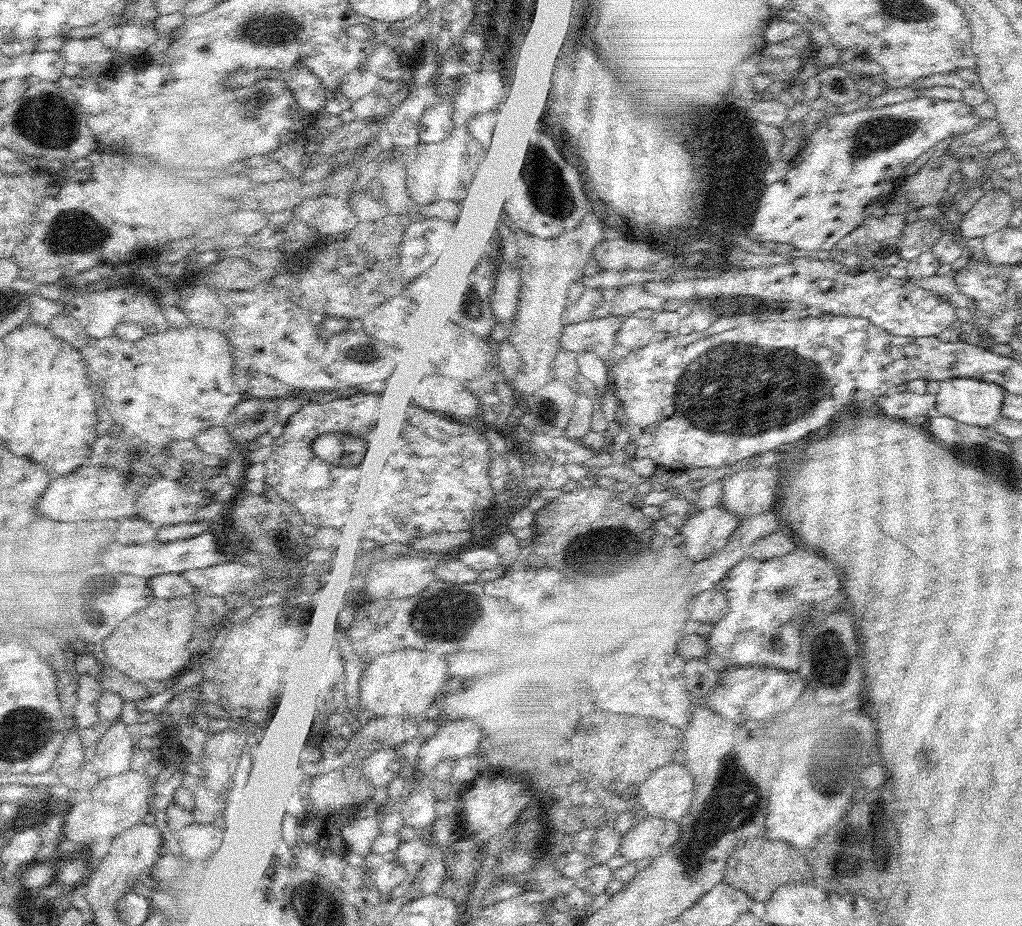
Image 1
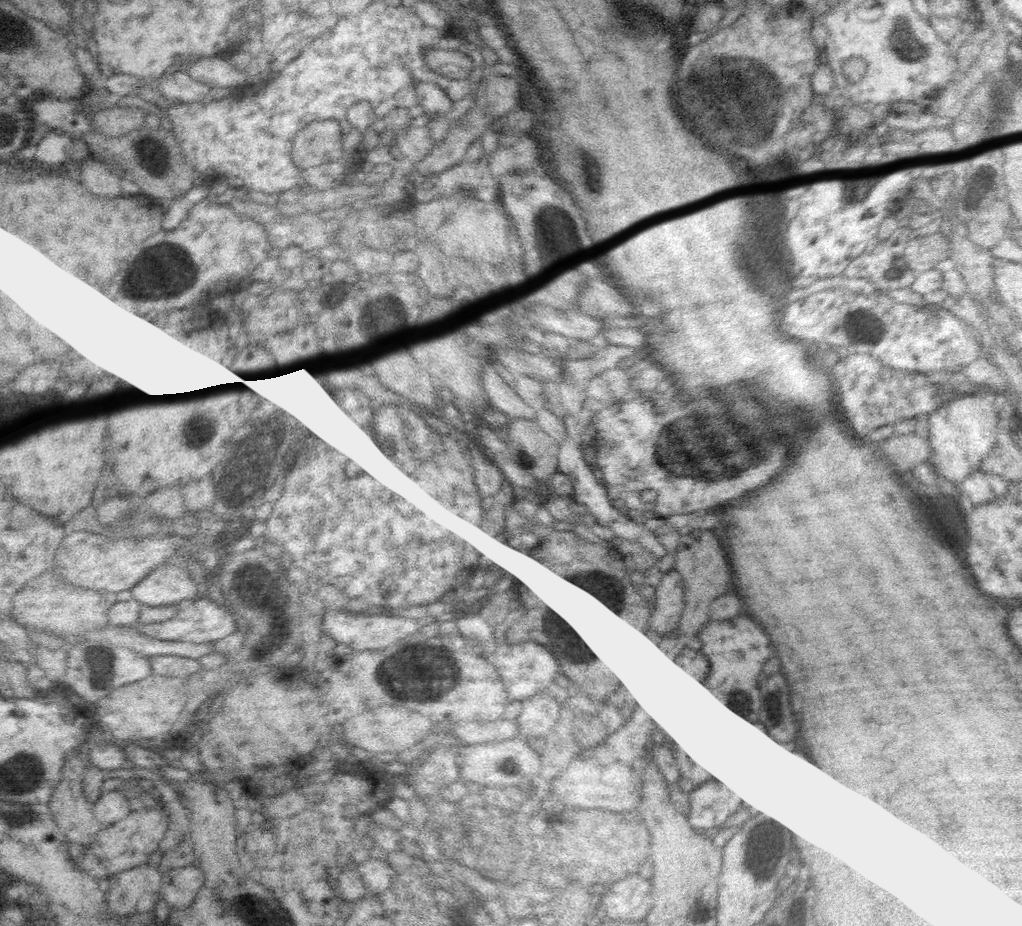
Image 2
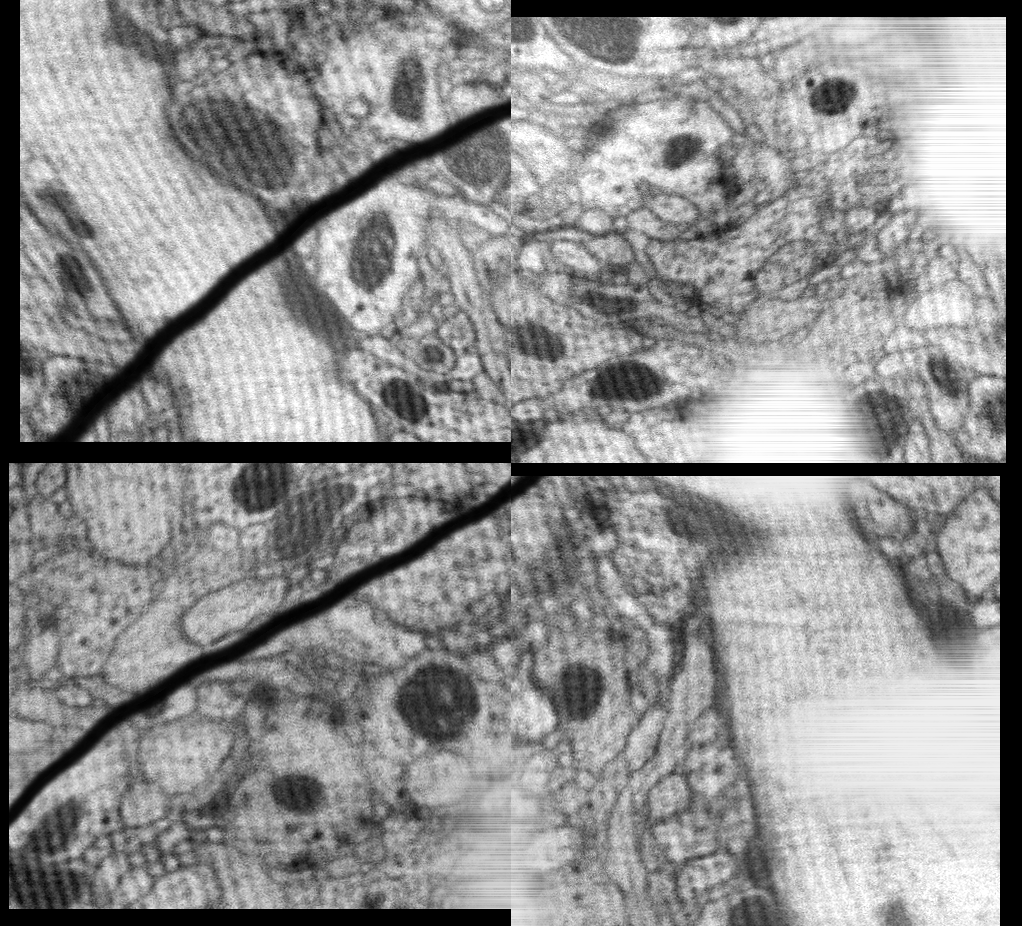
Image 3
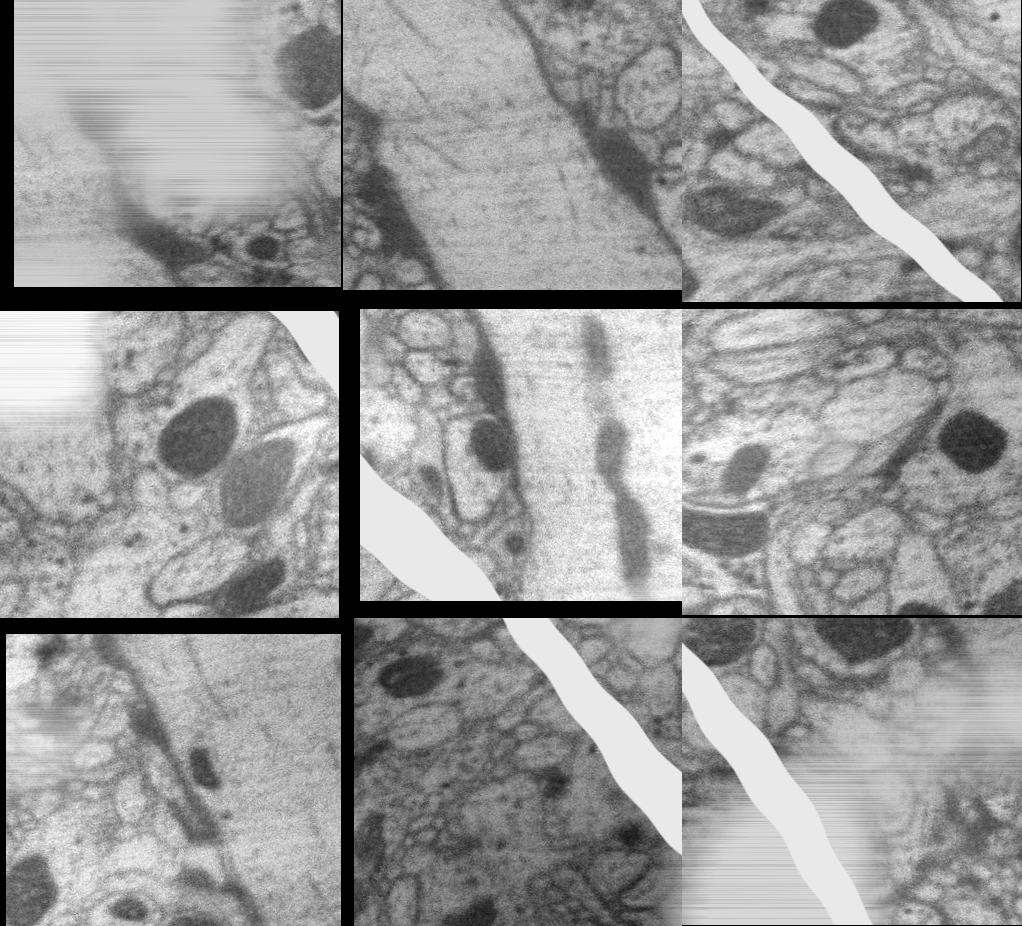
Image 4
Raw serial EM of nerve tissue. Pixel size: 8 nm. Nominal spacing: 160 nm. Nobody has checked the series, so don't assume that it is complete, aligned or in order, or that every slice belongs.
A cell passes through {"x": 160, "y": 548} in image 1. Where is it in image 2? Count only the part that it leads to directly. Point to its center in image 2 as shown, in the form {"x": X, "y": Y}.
{"x": 200, "y": 623}

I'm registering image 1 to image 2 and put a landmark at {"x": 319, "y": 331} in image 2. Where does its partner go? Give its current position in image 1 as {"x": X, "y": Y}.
{"x": 282, "y": 293}

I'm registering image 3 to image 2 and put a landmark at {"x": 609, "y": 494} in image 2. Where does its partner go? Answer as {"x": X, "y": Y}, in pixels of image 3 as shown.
{"x": 610, "y": 560}

